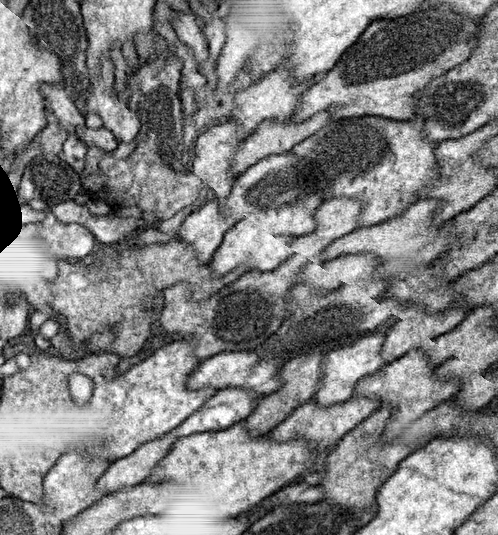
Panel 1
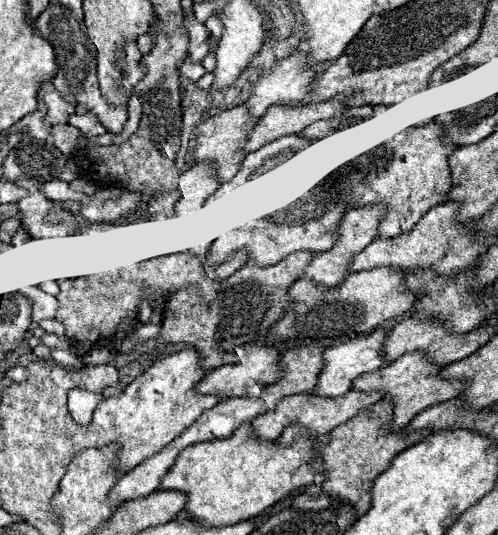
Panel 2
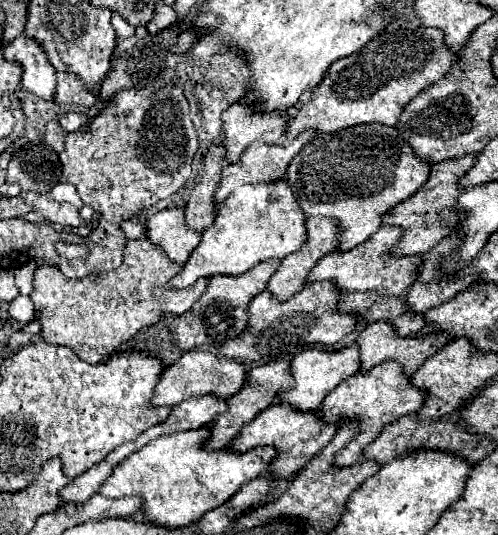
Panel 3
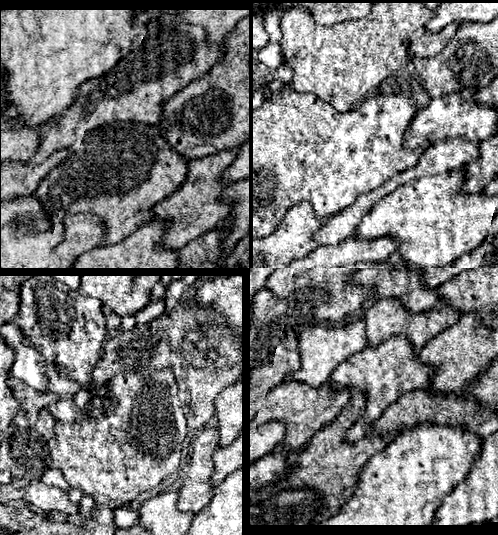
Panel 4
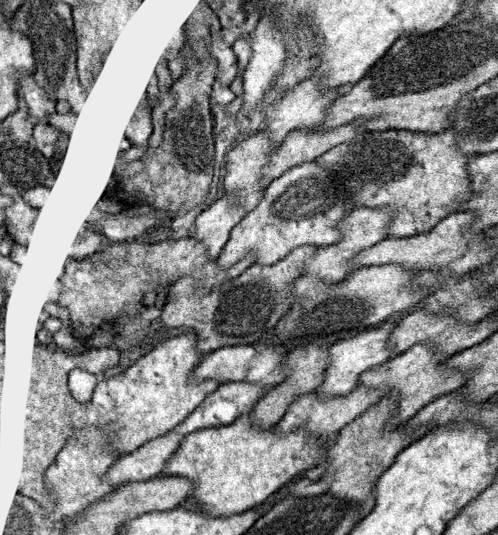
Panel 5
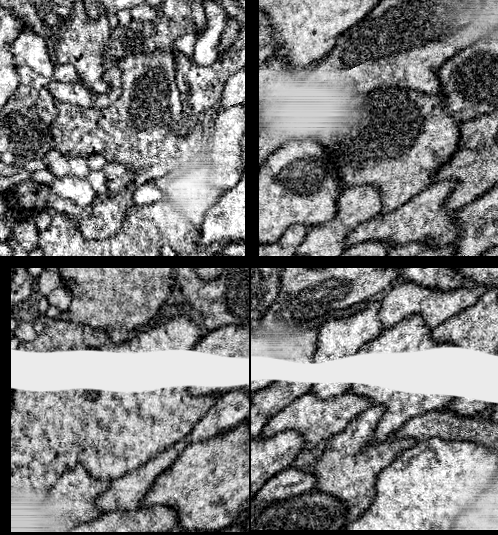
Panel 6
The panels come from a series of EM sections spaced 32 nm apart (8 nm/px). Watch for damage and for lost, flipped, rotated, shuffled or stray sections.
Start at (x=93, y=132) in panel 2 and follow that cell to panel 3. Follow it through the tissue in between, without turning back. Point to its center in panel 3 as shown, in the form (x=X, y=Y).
(x=73, y=122)

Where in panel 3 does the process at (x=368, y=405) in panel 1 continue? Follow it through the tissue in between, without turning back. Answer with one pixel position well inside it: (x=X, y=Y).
(x=299, y=436)

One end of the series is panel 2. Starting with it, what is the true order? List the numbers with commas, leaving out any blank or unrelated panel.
2, 5, 1, 6, 4, 3

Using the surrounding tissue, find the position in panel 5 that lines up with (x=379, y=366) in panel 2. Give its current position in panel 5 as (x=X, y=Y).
(x=388, y=357)

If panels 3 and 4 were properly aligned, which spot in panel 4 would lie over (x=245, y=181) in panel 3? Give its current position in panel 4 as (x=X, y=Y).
(x=233, y=468)

